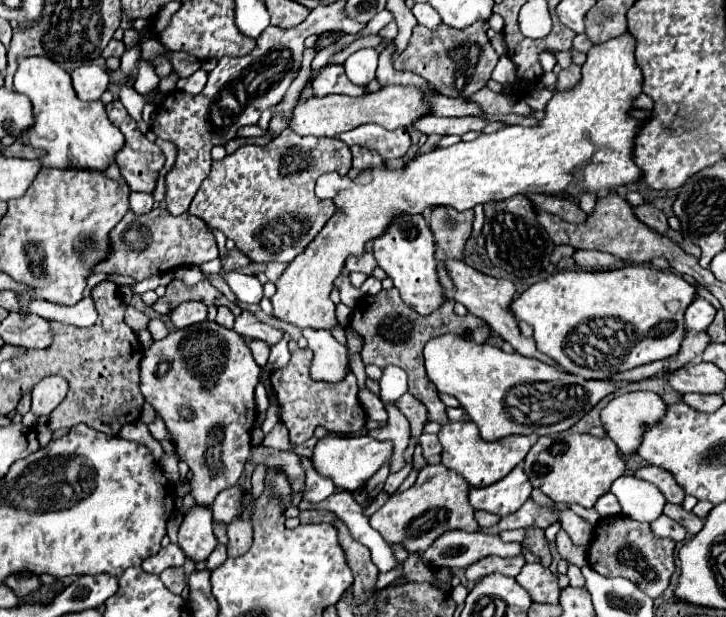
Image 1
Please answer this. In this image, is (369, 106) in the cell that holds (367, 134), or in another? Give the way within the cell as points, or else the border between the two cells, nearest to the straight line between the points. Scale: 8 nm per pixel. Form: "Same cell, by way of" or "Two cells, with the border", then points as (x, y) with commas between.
Two cells, with the border (339, 137), (342, 133), (351, 131), (353, 128), (370, 123), (383, 126), (387, 130), (396, 130), (402, 127), (407, 129)

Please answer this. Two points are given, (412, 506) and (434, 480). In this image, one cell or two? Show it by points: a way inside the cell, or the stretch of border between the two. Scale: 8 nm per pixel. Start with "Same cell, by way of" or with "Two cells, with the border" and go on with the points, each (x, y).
Same cell, by way of (431, 498)

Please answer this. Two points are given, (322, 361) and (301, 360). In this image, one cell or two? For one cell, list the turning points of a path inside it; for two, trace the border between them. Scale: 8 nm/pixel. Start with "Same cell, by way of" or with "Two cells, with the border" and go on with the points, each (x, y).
Two cells, with the border (308, 347), (314, 352), (310, 369), (310, 375), (313, 380), (337, 383), (347, 375), (349, 370)

